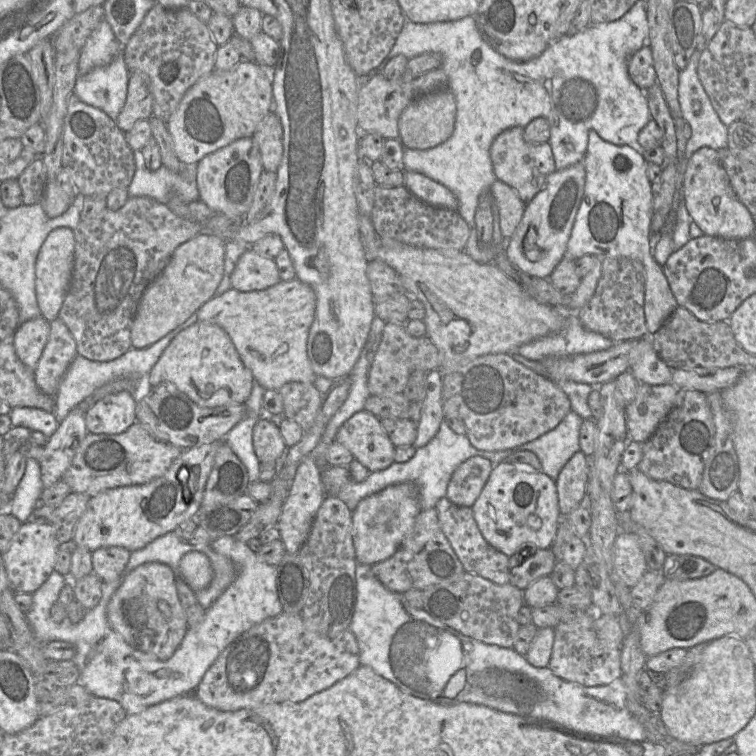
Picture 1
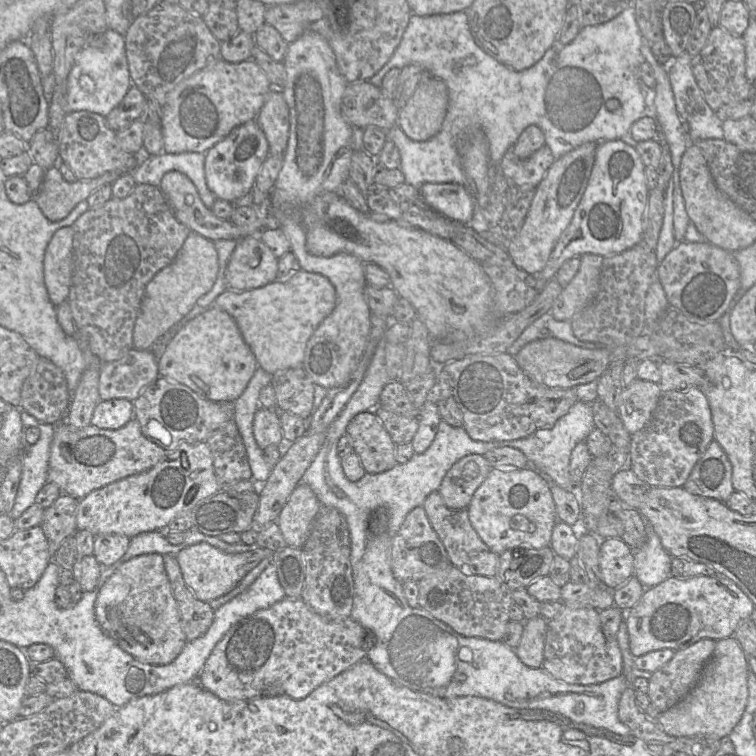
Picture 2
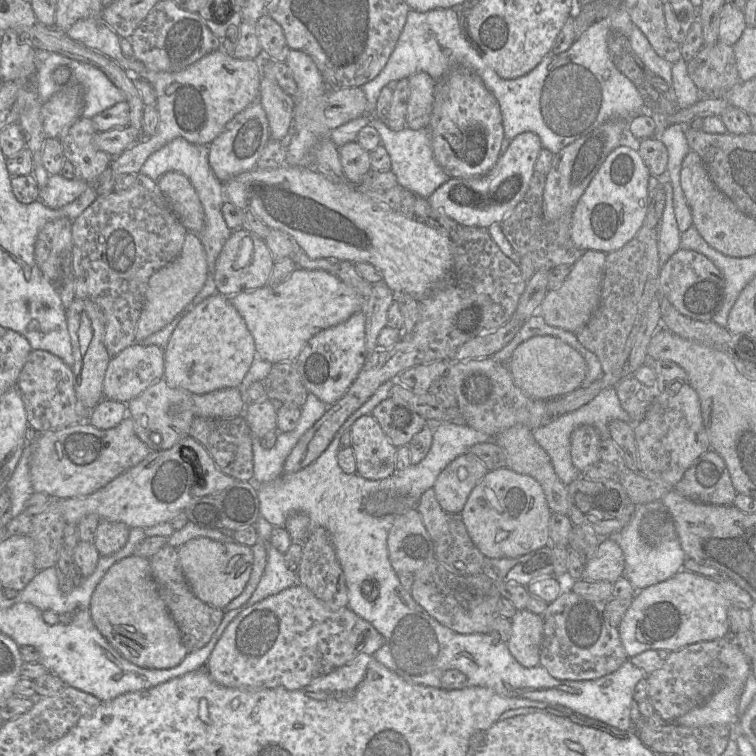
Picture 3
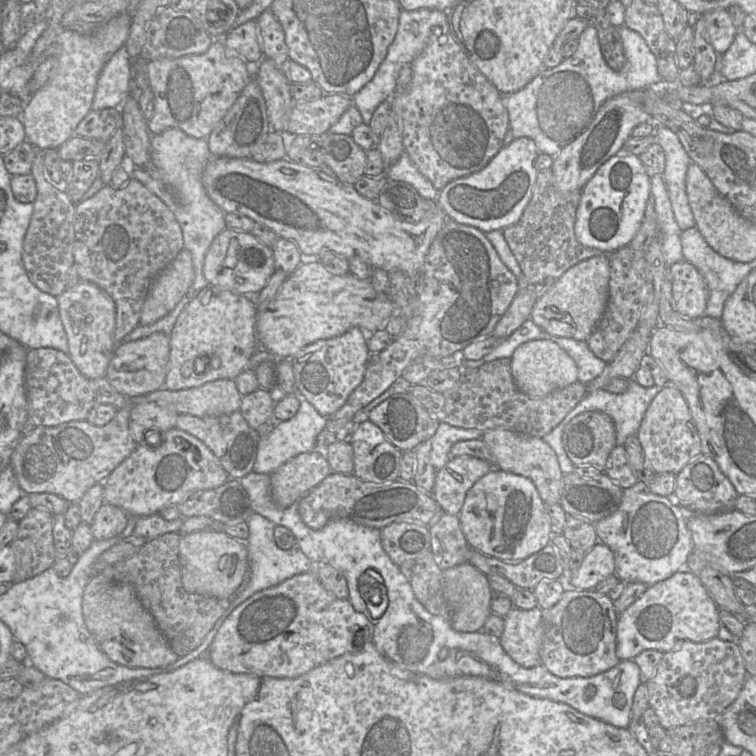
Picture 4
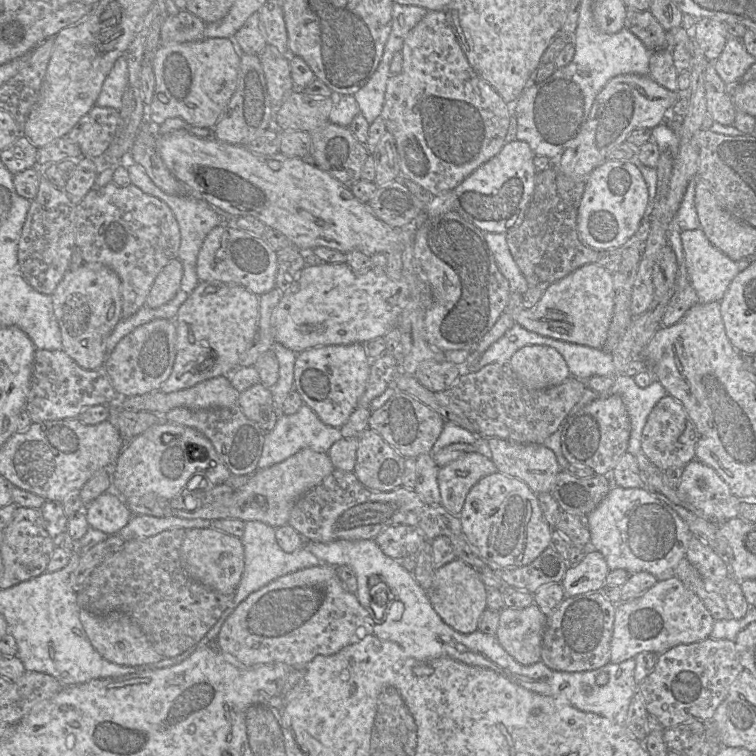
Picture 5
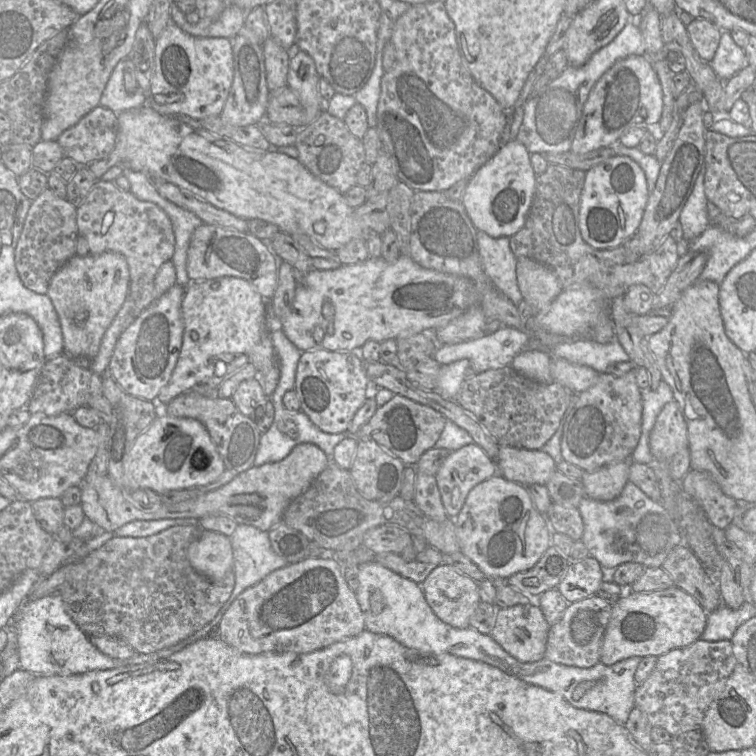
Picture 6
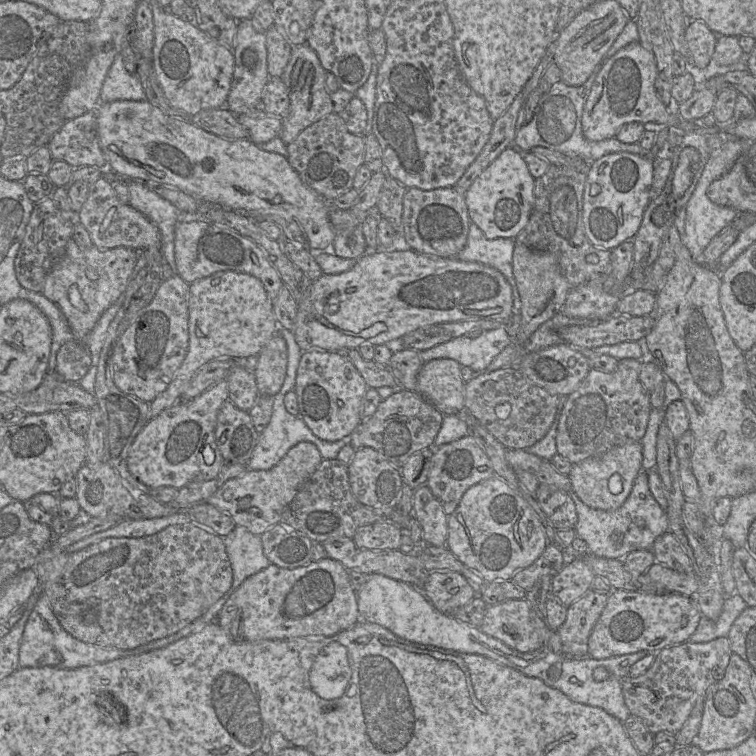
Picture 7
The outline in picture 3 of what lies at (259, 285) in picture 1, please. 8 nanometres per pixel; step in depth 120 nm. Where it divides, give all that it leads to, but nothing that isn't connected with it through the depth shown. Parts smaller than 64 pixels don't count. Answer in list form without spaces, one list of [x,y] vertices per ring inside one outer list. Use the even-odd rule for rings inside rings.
[[[244,228],[234,230],[216,260],[214,280],[217,291],[230,298],[246,290],[261,288],[267,285],[274,263],[265,240]]]

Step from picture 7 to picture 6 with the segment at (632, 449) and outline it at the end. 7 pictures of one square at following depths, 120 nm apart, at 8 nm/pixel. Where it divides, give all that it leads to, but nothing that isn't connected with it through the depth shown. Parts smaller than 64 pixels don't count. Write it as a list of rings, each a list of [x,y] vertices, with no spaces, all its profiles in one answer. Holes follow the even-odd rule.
[[[631,457],[592,472],[585,472],[581,481],[586,496],[602,502],[616,499],[629,481],[629,469],[632,462]]]

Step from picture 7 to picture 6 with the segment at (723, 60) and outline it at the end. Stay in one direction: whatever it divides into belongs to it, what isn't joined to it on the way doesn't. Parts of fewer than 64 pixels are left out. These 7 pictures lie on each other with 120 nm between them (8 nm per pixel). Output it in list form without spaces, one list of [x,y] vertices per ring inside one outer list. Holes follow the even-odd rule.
[[[722,31],[715,56],[709,64],[721,80],[727,81],[748,62],[744,48],[735,43],[729,31]]]

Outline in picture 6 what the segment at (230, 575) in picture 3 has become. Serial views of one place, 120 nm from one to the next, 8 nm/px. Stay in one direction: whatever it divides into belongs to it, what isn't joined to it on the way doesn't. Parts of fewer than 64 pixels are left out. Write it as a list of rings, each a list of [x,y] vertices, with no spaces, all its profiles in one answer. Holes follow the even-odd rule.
[[[203,530],[187,549],[193,569],[213,583],[221,582],[233,571],[233,550],[230,538],[222,533]]]

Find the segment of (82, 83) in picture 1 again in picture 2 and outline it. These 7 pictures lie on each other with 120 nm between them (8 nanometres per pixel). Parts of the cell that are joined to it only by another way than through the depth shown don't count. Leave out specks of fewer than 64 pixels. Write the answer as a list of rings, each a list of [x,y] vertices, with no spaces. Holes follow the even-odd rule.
[[[107,29],[101,36],[92,37],[87,45],[76,56],[75,62],[65,82],[63,110],[65,111],[65,113],[86,110],[98,113],[106,117],[116,106],[119,105],[131,86],[132,79],[130,77],[125,49],[125,35],[123,36],[111,29]],[[83,76],[89,76],[93,80],[95,84],[93,92],[88,92],[83,88],[81,84],[81,79],[83,78]]]

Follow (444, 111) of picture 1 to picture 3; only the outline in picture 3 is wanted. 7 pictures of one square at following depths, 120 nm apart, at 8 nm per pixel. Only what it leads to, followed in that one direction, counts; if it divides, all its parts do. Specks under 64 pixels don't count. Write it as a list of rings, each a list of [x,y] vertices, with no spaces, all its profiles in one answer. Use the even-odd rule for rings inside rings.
[[[425,72],[408,78],[409,98],[406,125],[412,130],[428,128],[434,104],[435,80]]]

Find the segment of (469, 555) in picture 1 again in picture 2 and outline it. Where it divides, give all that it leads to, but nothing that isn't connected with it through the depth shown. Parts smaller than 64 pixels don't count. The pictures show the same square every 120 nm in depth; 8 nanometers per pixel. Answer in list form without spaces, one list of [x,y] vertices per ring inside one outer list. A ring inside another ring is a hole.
[[[438,491],[430,493],[422,507],[432,528],[444,545],[453,566],[464,573],[495,577],[498,571],[499,555],[493,552],[474,530],[467,509],[448,508]]]

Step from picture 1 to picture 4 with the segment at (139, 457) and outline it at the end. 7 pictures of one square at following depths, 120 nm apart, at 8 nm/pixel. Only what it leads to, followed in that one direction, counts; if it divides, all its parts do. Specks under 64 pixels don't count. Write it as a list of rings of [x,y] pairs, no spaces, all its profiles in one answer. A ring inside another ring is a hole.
[[[124,407],[117,410],[114,418],[104,426],[96,426],[89,423],[87,420],[76,420],[66,423],[59,424],[57,426],[35,426],[33,431],[28,435],[22,436],[17,443],[13,454],[10,459],[10,466],[13,469],[13,472],[17,478],[18,484],[22,489],[24,494],[33,494],[33,493],[52,493],[58,496],[61,496],[69,503],[78,502],[86,491],[97,483],[103,483],[109,474],[124,460],[126,459],[136,448],[137,444],[131,437],[129,430],[129,418],[130,418],[130,407]]]

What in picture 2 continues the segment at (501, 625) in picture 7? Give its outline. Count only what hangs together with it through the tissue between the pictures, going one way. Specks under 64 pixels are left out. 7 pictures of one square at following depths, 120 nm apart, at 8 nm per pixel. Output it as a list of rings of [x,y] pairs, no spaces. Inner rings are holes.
[[[542,616],[524,620],[522,637],[514,650],[521,662],[528,667],[540,668],[543,665],[546,622]]]

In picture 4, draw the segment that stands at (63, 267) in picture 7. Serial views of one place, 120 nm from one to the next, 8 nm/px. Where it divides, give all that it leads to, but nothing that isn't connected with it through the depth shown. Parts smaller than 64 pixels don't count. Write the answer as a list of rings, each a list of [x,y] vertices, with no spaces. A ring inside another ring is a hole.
[[[79,281],[74,287],[65,289],[57,300],[71,360],[79,372],[88,379],[106,376],[116,347],[113,341],[116,318],[114,300],[96,284],[86,281]]]

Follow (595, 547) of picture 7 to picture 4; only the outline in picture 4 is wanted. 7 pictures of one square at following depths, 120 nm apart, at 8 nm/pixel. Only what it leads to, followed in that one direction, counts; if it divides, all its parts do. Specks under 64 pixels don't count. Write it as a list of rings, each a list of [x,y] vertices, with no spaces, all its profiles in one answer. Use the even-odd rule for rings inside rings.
[[[644,483],[624,489],[619,508],[594,524],[598,542],[607,545],[614,554],[619,580],[651,586],[678,572],[693,551],[687,515],[672,497],[651,493]]]

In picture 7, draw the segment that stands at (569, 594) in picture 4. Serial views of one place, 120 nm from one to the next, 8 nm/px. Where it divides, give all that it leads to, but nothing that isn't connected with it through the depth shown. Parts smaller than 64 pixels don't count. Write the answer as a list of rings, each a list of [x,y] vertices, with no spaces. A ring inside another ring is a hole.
[[[589,590],[568,606],[565,622],[556,631],[562,642],[564,656],[588,656],[588,639],[607,605],[608,594]]]

